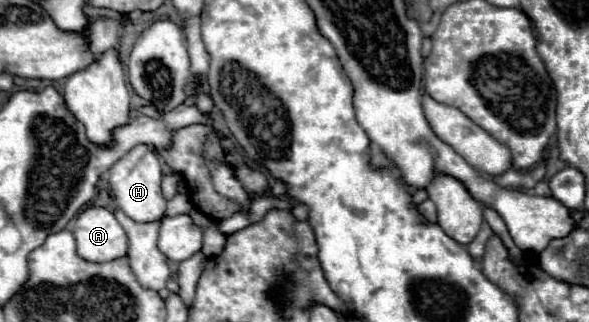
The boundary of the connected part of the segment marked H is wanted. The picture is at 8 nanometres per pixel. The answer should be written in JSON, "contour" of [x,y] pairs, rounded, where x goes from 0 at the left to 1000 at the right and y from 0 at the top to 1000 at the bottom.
{"contour":[[[229,450],[212,488],[205,488],[192,519],[185,525],[185,618],[192,649],[205,649],[212,668],[219,668],[229,686],[260,686],[277,674],[280,655],[280,618],[273,606],[273,506],[263,469],[253,450]]]}

